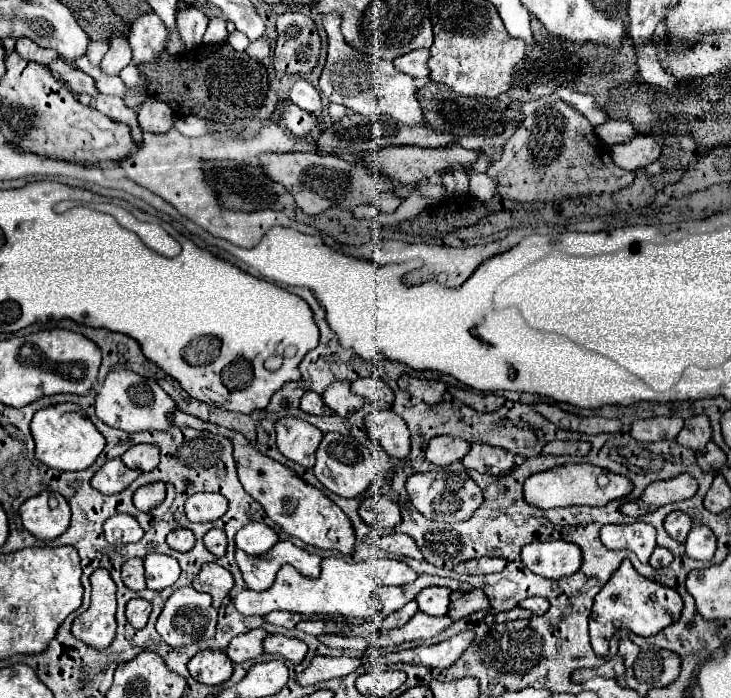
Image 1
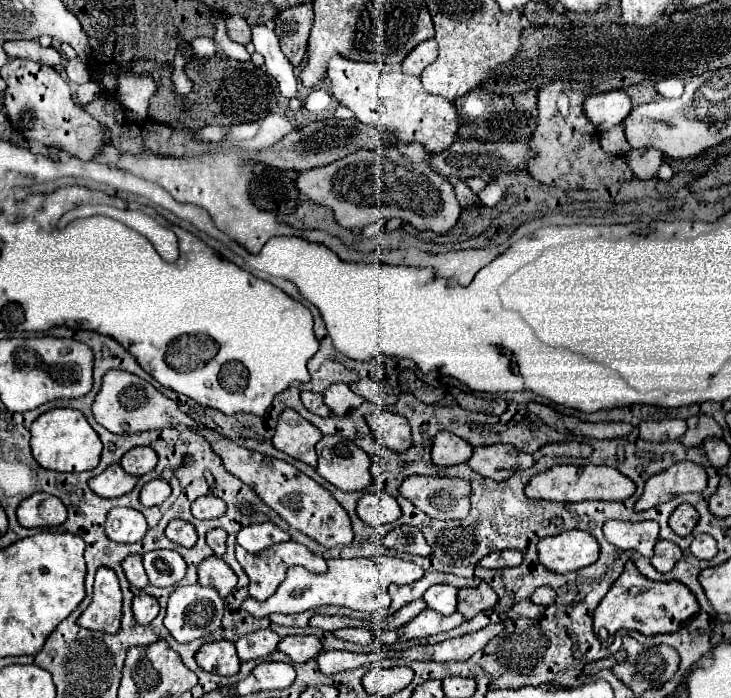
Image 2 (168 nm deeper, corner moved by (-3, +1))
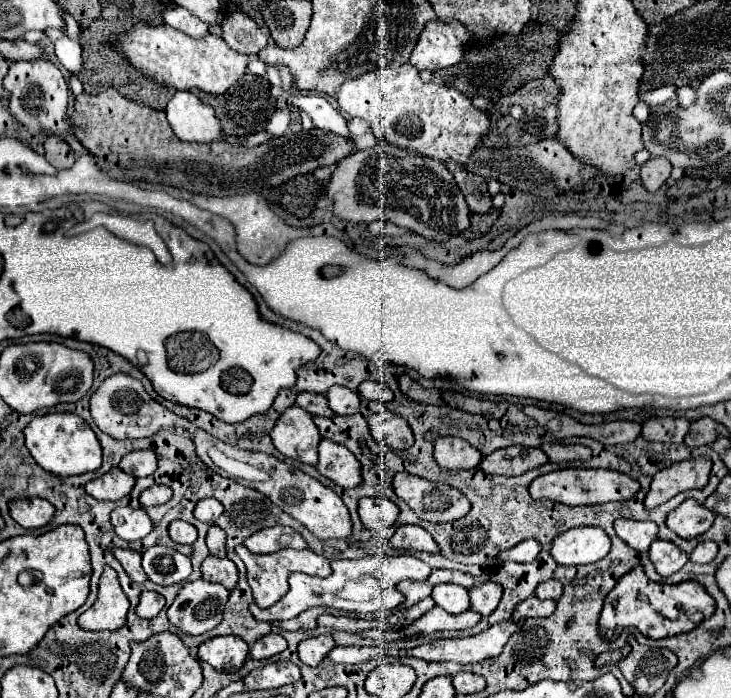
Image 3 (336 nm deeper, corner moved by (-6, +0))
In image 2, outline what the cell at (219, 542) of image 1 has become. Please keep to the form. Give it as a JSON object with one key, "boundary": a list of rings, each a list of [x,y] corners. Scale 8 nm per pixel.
{"boundary":[[[214,528],[206,534],[206,544],[214,550],[216,556],[222,556],[226,552],[226,532],[222,528]]]}

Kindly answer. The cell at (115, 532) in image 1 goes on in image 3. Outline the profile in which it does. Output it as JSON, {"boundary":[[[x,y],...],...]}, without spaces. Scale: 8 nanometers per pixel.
{"boundary":[[[117,507],[111,513],[111,525],[115,533],[125,541],[137,541],[151,533],[153,523],[143,509],[133,507]]]}

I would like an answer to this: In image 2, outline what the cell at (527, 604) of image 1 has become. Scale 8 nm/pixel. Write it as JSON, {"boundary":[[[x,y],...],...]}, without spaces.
{"boundary":[[[540,586],[540,588],[530,596],[530,600],[532,600],[534,604],[540,604],[540,606],[550,606],[550,604],[554,604],[554,600],[556,600],[556,592],[554,592],[552,588],[548,588],[548,586]]]}

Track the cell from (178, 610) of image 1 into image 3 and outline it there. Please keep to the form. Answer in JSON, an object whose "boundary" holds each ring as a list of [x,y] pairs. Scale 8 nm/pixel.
{"boundary":[[[205,579],[185,583],[177,593],[175,601],[171,603],[171,607],[167,609],[167,617],[177,629],[181,629],[187,635],[203,635],[221,623],[227,597],[229,597],[229,591],[223,585],[217,585],[217,583],[213,585],[213,583],[207,583]]]}

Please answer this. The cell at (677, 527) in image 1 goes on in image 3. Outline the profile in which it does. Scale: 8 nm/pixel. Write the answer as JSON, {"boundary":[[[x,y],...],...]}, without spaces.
{"boundary":[[[685,499],[675,511],[669,513],[667,527],[683,539],[693,539],[705,533],[711,527],[713,519],[715,515],[699,505],[695,499]]]}

